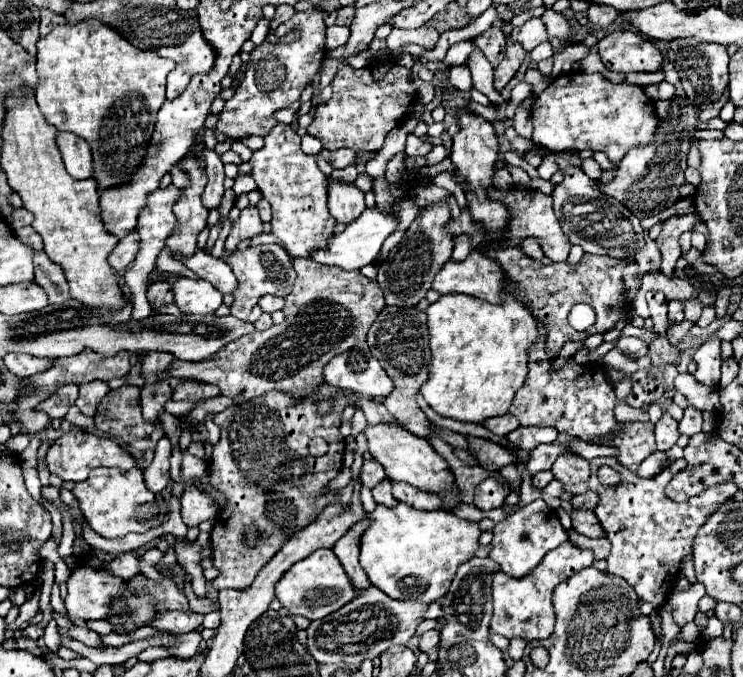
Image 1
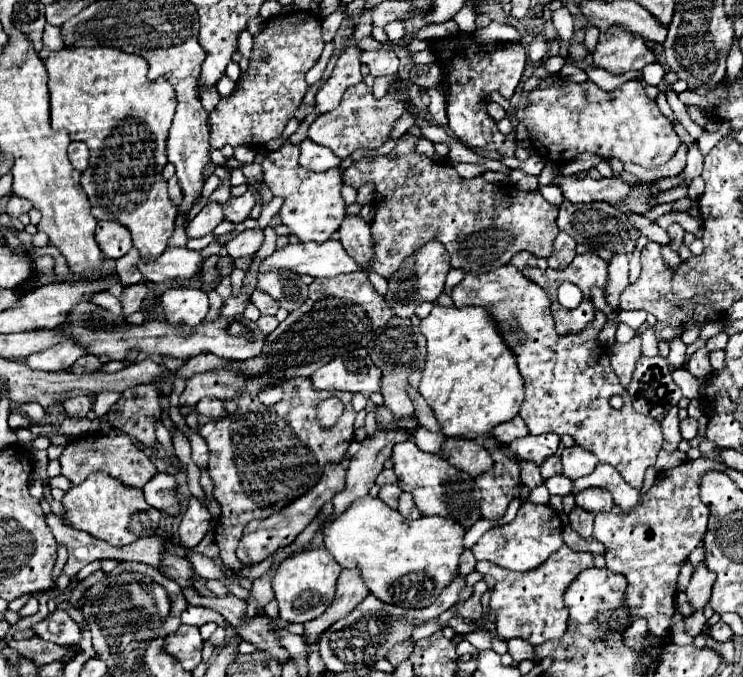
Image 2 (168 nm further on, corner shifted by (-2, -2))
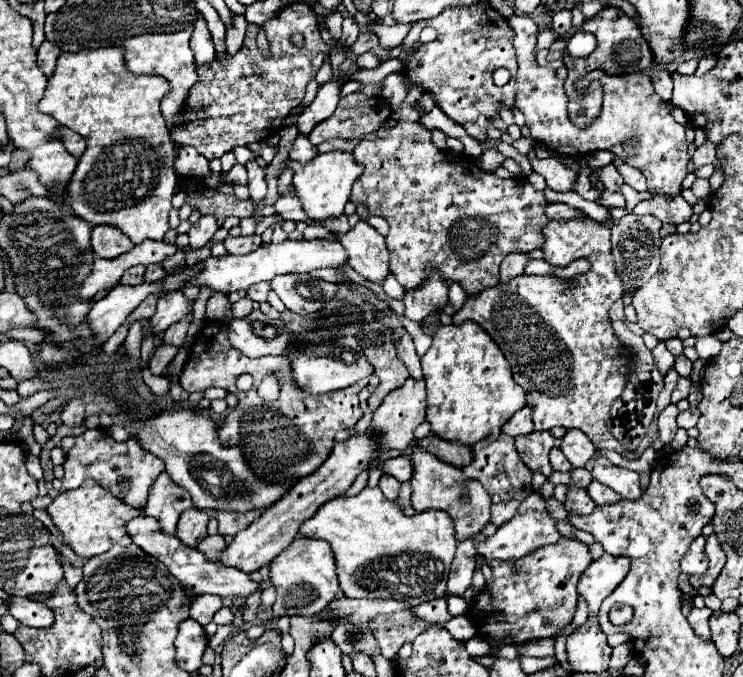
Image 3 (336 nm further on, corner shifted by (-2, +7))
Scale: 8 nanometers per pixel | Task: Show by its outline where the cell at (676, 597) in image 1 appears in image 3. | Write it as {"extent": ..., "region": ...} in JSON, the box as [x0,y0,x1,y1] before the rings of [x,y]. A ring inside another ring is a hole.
{"extent":[691,535,727,589],"region":[[[715,535],[707,537],[707,557],[709,557],[709,569],[707,569],[707,573],[701,575],[701,577],[691,577],[691,585],[695,589],[703,587],[703,585],[711,587],[715,583],[715,579],[719,577],[725,561],[727,561],[725,553],[723,553],[723,549],[721,549],[721,545],[719,545],[719,541],[717,541]]]}

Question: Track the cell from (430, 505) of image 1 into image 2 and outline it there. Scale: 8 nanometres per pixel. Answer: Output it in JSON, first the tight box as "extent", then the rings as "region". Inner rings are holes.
{"extent":[397,492,421,520],"region":[[[401,492],[401,496],[399,496],[399,508],[397,508],[407,520],[415,520],[415,518],[421,518],[421,512],[417,510],[417,506],[415,506],[415,502],[413,502],[413,498],[411,498],[411,494],[409,492]]]}

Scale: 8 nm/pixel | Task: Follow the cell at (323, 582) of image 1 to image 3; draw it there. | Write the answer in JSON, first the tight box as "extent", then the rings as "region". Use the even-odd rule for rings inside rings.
{"extent":[269,537,339,617],"region":[[[295,537],[295,541],[277,555],[269,565],[269,577],[277,589],[277,601],[271,607],[271,617],[293,617],[293,615],[315,615],[323,611],[337,595],[339,581],[335,577],[335,557],[331,547],[319,539]]]}

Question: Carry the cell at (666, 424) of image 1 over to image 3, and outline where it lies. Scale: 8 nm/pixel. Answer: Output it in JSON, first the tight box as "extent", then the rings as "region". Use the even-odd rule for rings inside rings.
{"extent":[657,405,679,443],"region":[[[669,405],[657,419],[657,425],[659,425],[659,441],[661,443],[669,443],[673,439],[673,435],[677,433],[677,415],[679,415],[679,409],[677,405]]]}

